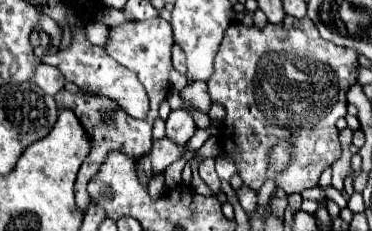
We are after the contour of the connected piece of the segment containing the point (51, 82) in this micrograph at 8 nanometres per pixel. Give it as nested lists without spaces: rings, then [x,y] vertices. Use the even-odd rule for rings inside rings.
[[[40,65],[32,77],[32,81],[42,89],[46,91],[48,95],[56,95],[60,89],[64,89],[64,79],[62,79],[62,73],[52,67],[52,65]]]

